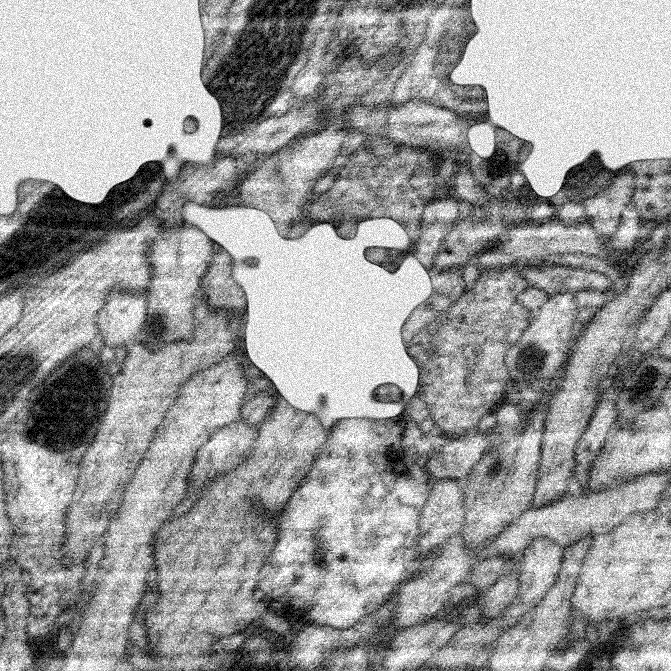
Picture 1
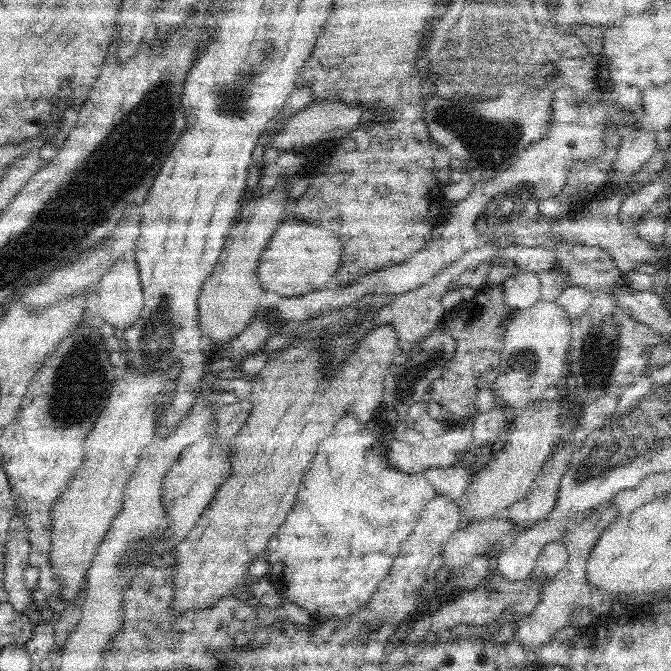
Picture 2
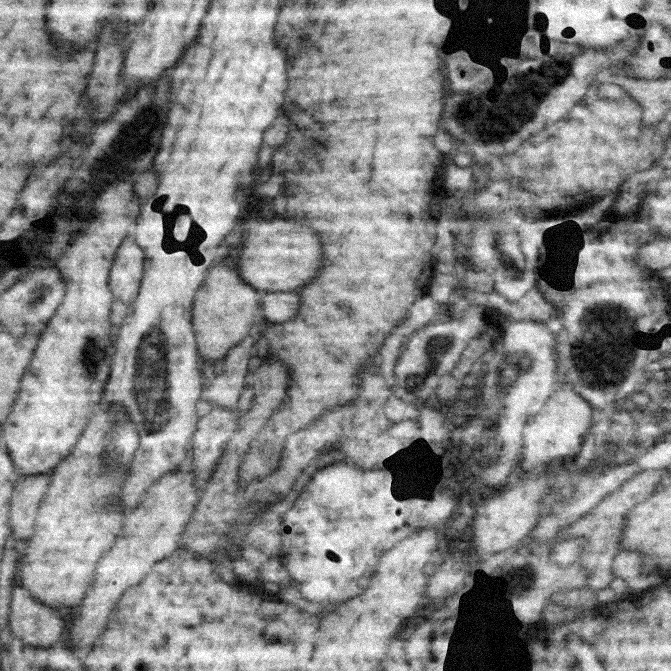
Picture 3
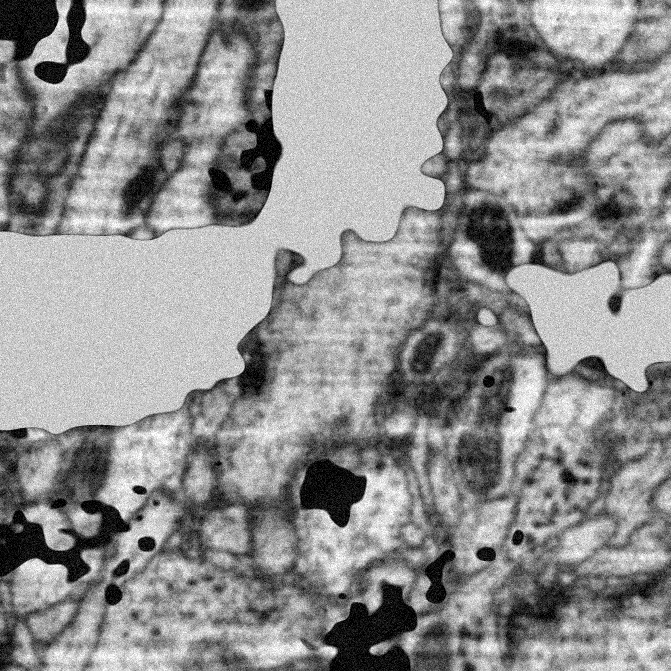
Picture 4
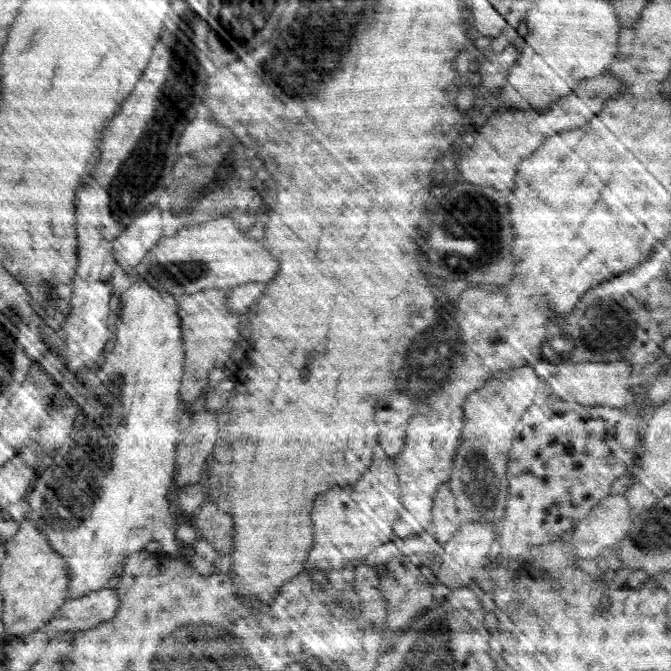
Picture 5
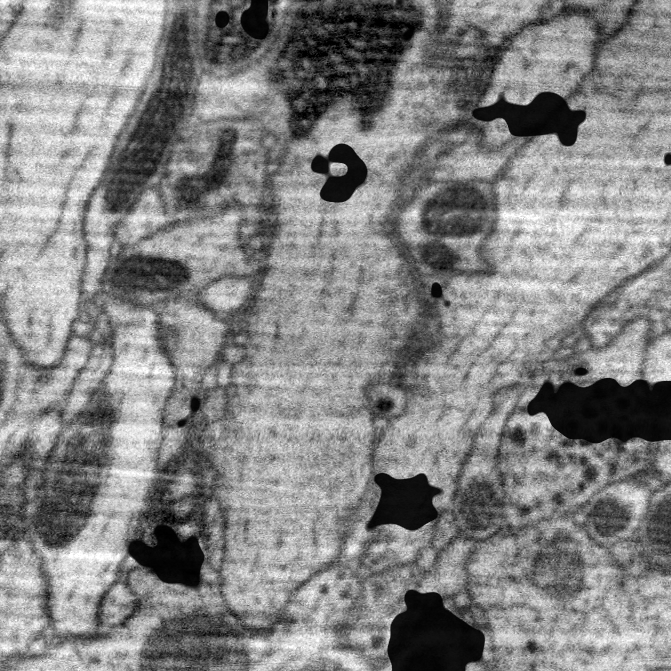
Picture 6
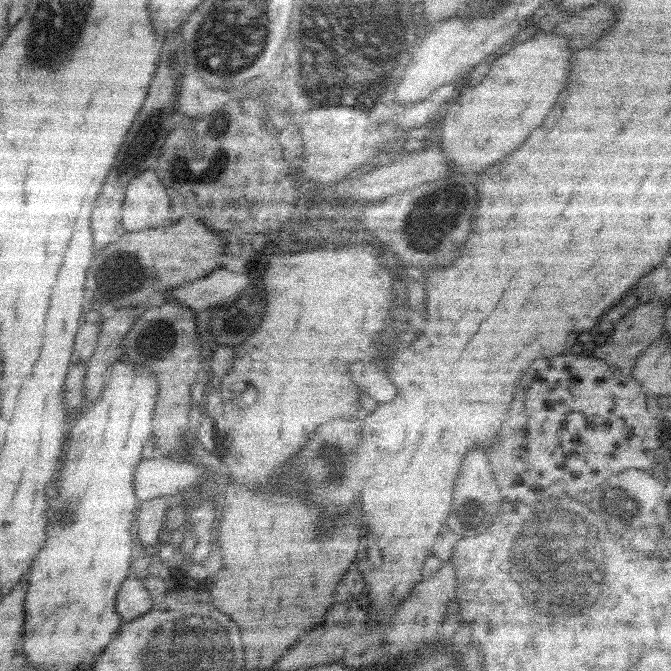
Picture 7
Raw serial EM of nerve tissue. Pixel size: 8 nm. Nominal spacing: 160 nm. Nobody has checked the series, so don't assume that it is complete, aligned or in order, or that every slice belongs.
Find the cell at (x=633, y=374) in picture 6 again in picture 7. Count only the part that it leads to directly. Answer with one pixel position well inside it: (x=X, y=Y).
(x=645, y=324)

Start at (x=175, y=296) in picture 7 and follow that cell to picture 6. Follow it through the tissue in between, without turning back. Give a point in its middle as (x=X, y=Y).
(x=229, y=293)

